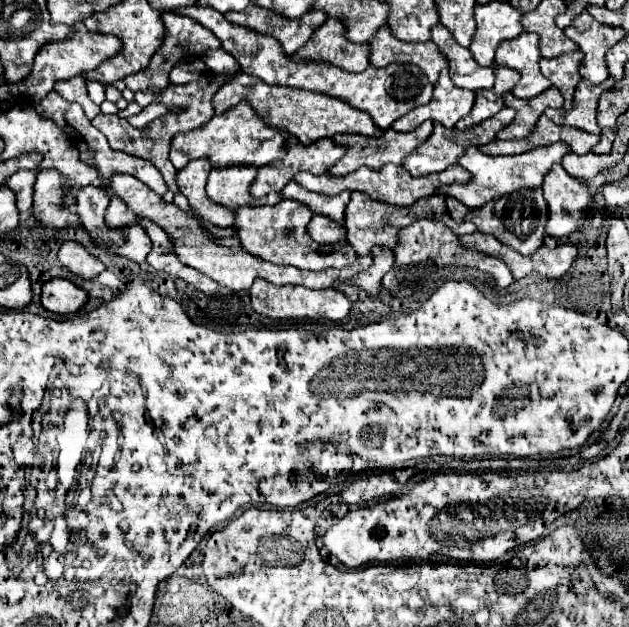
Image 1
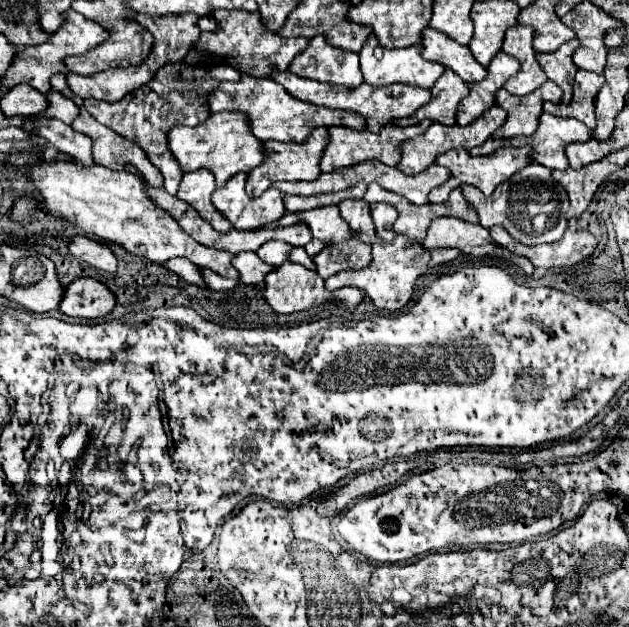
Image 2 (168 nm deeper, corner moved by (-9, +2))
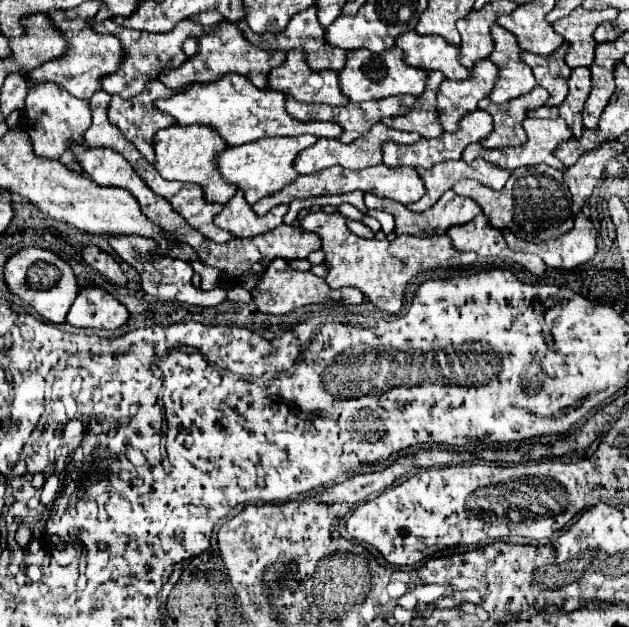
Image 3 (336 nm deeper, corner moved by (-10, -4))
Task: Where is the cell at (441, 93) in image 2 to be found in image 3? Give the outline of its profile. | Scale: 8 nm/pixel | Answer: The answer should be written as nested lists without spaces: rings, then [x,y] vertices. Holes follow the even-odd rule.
[[[438,71],[430,73],[426,81],[426,89],[422,97],[418,97],[414,109],[404,117],[384,117],[382,123],[394,129],[402,129],[402,131],[416,131],[422,137],[440,137],[444,133],[444,127],[438,121],[436,93],[442,81],[444,81],[442,73]]]

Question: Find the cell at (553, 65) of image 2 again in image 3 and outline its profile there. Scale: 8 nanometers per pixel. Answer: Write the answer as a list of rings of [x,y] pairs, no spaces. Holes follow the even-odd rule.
[[[564,43],[560,49],[556,49],[552,55],[546,57],[526,53],[526,51],[522,53],[522,61],[526,61],[526,65],[530,65],[530,69],[534,71],[538,85],[550,93],[550,101],[546,103],[550,107],[562,105],[568,93],[568,77],[572,73],[572,69],[564,61],[568,49],[570,43]]]

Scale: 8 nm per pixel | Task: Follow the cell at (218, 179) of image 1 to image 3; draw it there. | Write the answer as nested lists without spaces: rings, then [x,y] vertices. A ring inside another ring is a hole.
[[[238,189],[236,195],[224,205],[224,209],[214,217],[214,223],[220,229],[226,229],[234,237],[240,237],[240,239],[256,237],[256,235],[268,233],[276,229],[278,225],[282,225],[286,209],[288,205],[284,205],[284,213],[282,213],[282,207],[278,205],[276,209],[272,209],[272,213],[258,215],[254,213],[250,205],[246,205],[246,199],[242,197],[242,191]]]

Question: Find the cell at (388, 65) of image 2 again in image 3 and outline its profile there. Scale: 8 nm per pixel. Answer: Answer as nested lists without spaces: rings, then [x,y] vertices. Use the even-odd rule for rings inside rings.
[[[398,47],[388,49],[386,53],[380,53],[380,55],[370,53],[368,49],[348,51],[348,63],[340,71],[342,93],[346,93],[346,97],[354,103],[362,103],[370,99],[384,99],[390,95],[404,95],[404,93],[418,97],[424,91],[426,79],[428,79],[428,73],[422,73],[422,69],[414,69],[406,65],[404,51]]]

